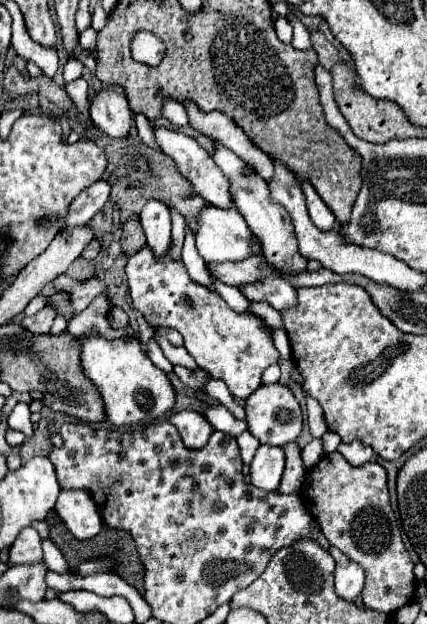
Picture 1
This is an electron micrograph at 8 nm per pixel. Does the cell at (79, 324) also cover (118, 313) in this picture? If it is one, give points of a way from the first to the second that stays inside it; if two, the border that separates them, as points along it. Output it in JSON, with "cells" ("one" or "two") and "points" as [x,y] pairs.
{"cells":"two","points":[[111,308],[111,310],[108,312],[107,319],[110,323],[110,326],[112,326],[114,330],[124,330],[128,328],[129,325]]}

